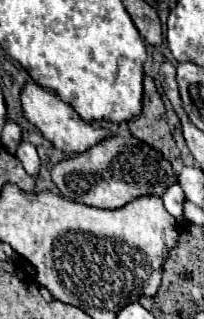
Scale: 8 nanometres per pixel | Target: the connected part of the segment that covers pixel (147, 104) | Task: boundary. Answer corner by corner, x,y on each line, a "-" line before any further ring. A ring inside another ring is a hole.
150,76
144,78
144,98
142,98
142,112
140,116
128,120
128,128
132,136
144,140
148,146
156,148
166,160
174,162
180,158
176,142
172,138
170,126
164,116
164,104
160,94
156,92
154,80

